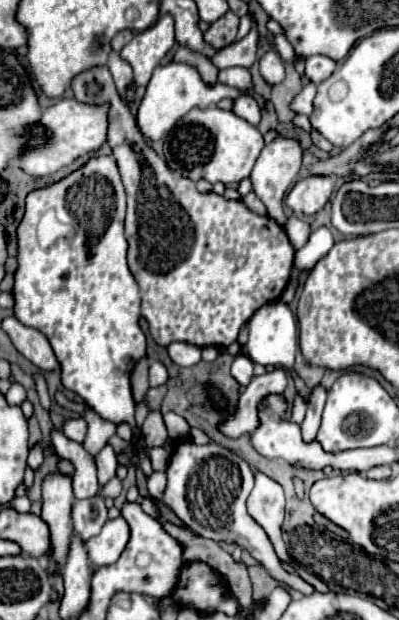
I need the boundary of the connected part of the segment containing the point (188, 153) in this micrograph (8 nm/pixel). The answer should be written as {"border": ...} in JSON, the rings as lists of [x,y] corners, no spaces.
{"border":[[[208,107],[192,109],[172,127],[164,139],[164,157],[172,171],[192,181],[206,179],[210,183],[234,183],[250,175],[262,147],[264,139],[254,125],[236,117],[232,111]]]}

